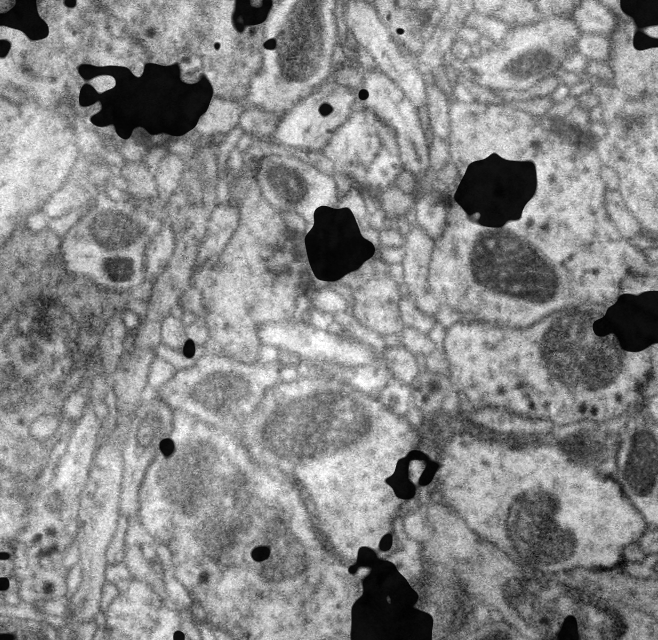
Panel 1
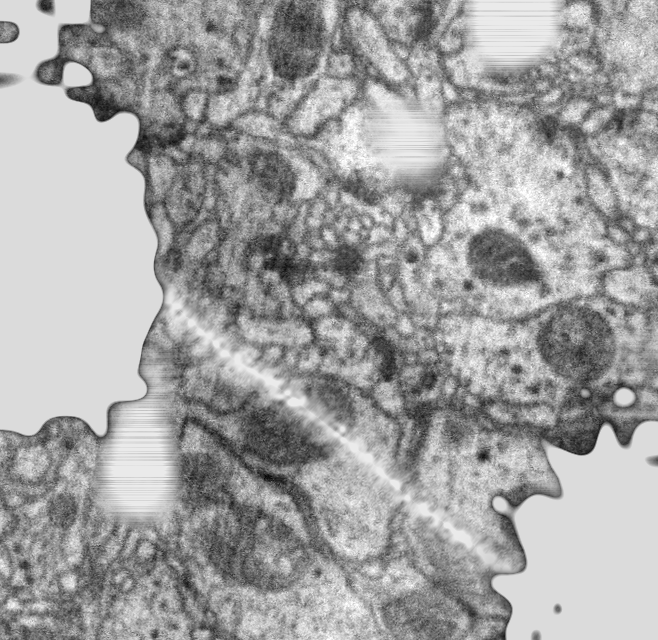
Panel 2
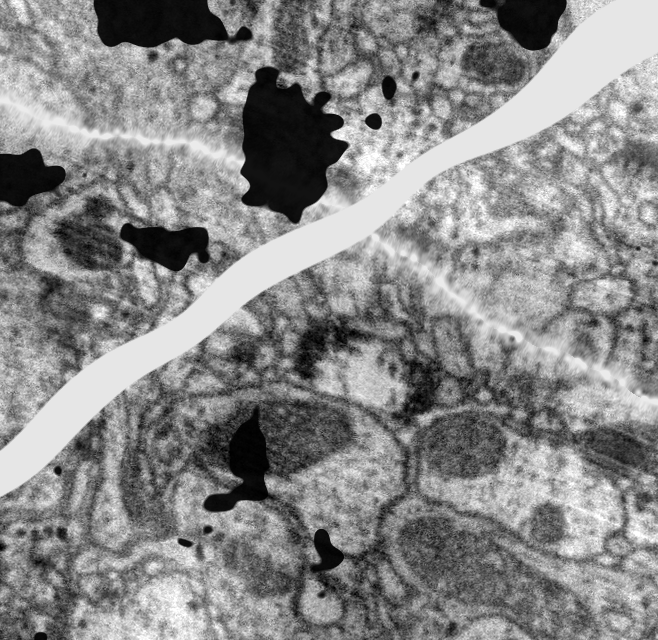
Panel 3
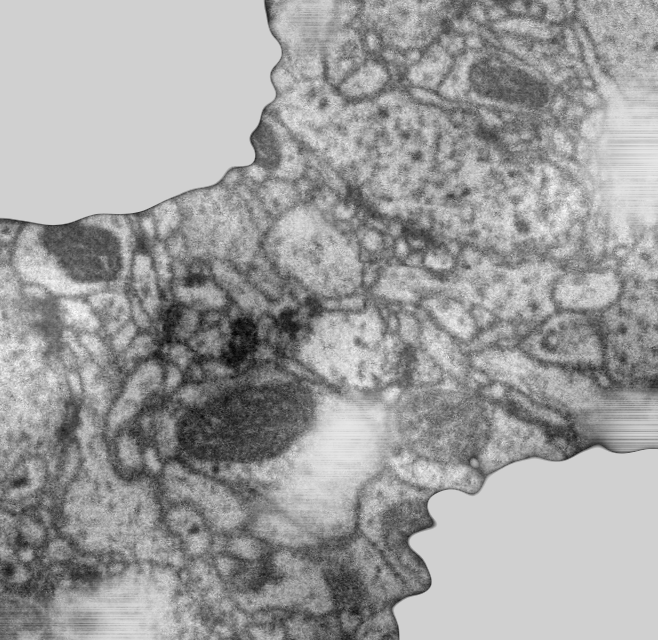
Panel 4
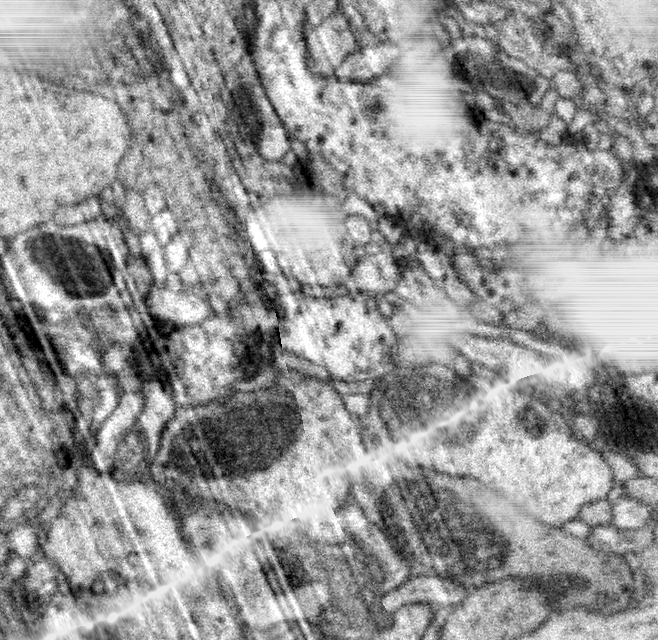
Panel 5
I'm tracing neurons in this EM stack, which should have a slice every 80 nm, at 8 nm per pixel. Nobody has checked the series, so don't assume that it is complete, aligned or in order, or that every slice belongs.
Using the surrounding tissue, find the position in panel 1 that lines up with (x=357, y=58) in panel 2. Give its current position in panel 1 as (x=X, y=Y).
(x=363, y=63)

